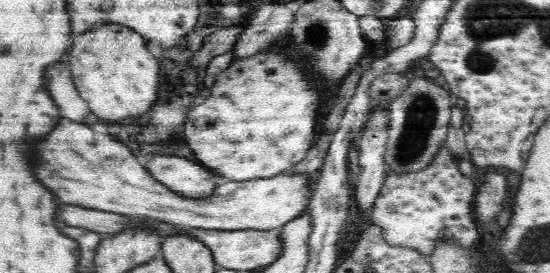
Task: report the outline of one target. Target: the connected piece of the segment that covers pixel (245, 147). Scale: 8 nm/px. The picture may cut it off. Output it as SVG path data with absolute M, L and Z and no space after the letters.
M271 48L264 52L239 61L232 59L228 68L216 76L208 98L186 115L185 139L191 151L195 151L195 157L233 181L268 178L291 171L296 163L305 159L318 138L319 131L315 133L315 129L319 129L322 119L319 111L323 111L323 91L299 69L296 57L289 51Z

